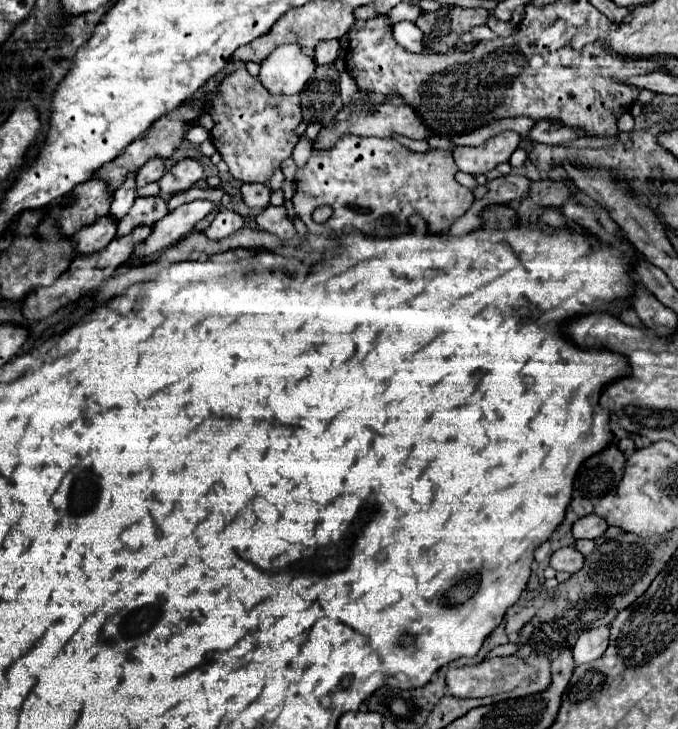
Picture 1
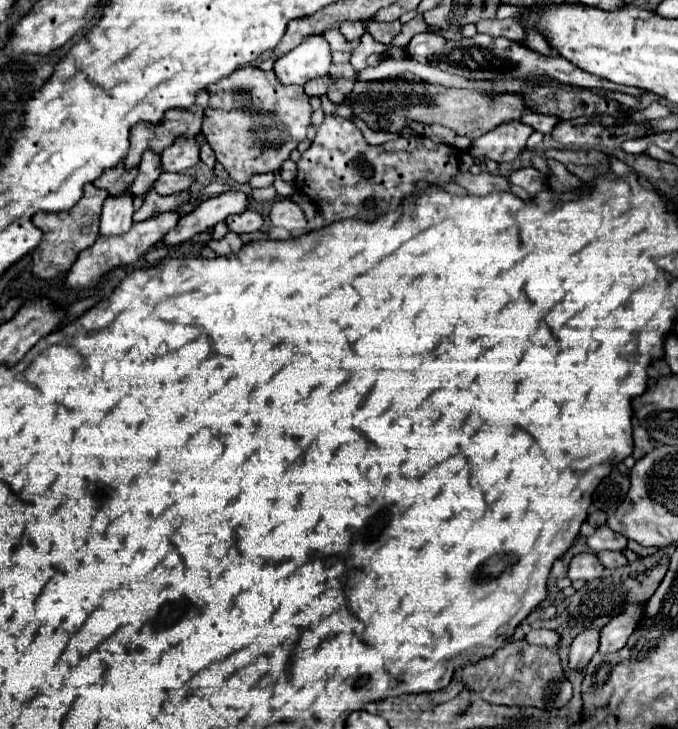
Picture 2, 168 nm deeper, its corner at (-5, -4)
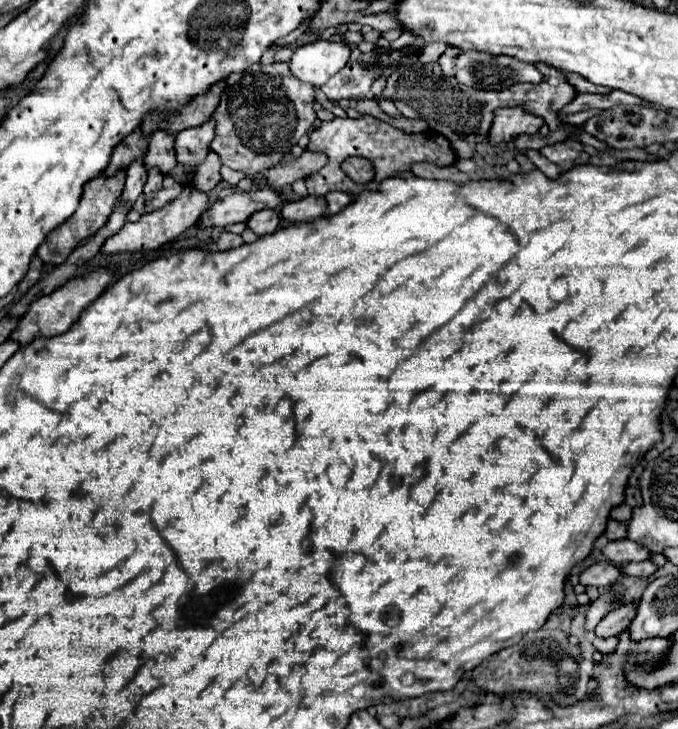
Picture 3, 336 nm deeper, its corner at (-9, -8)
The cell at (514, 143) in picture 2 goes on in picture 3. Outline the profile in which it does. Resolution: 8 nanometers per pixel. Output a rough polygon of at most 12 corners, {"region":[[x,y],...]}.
{"region":[[499,107],[489,143],[535,135],[543,119],[523,107]]}

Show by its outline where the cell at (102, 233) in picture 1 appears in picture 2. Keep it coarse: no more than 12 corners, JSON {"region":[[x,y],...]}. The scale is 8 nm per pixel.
{"region":[[109,197],[101,211],[101,237],[125,235],[133,197]]}

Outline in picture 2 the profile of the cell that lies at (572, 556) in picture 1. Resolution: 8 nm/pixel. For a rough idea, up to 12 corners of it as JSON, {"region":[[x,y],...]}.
{"region":[[579,553],[569,563],[571,581],[601,577],[603,565],[595,553]]}

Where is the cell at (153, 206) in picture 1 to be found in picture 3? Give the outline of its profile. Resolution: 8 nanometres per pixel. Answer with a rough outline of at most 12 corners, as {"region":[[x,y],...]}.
{"region":[[155,167],[149,171],[145,183],[147,201],[159,191],[165,175],[159,175]]}

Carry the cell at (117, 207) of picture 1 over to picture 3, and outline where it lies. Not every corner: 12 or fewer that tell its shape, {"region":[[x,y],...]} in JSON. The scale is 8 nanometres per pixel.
{"region":[[165,131],[151,135],[147,169],[167,175],[177,165],[173,141]]}

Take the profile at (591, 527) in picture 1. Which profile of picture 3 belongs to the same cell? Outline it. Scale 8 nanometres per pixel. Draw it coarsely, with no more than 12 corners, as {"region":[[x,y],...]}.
{"region":[[631,539],[611,541],[603,555],[623,567],[633,561],[647,561],[651,551]]}

